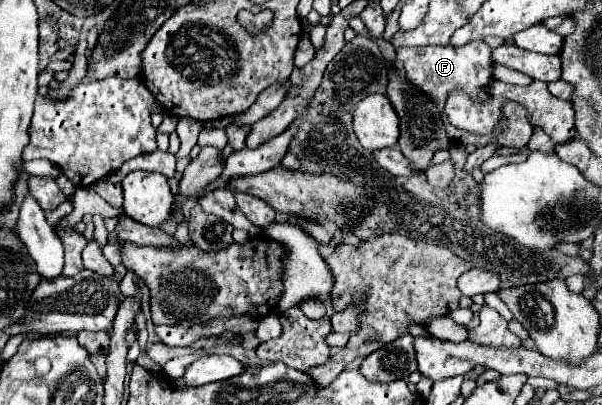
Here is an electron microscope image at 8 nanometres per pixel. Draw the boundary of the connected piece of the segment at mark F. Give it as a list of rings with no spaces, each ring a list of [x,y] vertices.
[[[471,41],[463,47],[401,47],[397,49],[397,61],[403,63],[405,79],[415,85],[415,89],[431,97],[437,103],[439,111],[443,111],[443,105],[453,89],[475,97],[475,101],[489,101],[491,97],[487,89],[493,81],[493,61],[491,47],[485,41]]]

